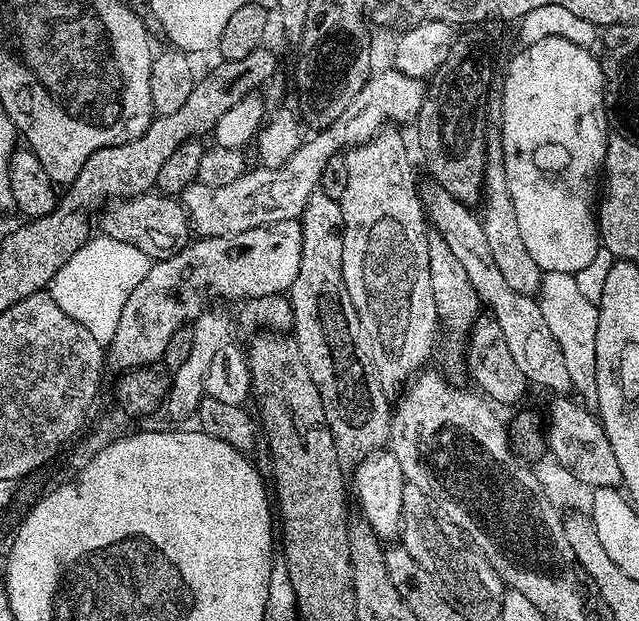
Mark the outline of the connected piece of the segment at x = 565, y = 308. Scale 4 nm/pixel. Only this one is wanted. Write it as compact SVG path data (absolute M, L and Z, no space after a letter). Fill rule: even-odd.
M548 270L542 274L537 292L537 302L543 311L547 327L559 343L559 349L566 362L567 375L570 376L572 392L580 404L589 412L598 407L598 380L595 376L595 334L598 331L597 305L578 290L574 274Z

